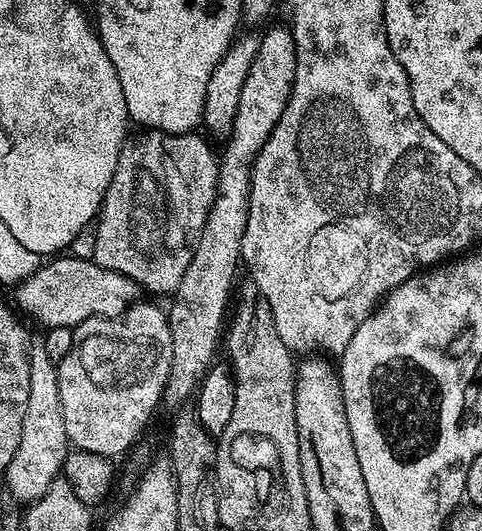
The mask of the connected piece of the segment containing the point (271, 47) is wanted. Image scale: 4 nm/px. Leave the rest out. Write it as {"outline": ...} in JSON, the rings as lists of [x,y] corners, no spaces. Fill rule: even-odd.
{"outline":[[[268,31],[259,42],[254,59],[249,59],[246,68],[246,79],[240,88],[240,100],[234,117],[234,131],[225,141],[226,151],[220,154],[218,163],[218,195],[214,197],[208,220],[198,238],[188,272],[184,272],[178,289],[169,299],[172,368],[162,393],[163,407],[185,407],[189,403],[186,401],[195,397],[207,372],[215,365],[214,353],[217,350],[219,353],[224,338],[224,323],[236,286],[234,277],[242,262],[242,237],[250,215],[250,172],[254,159],[270,139],[270,134],[288,104],[295,80],[296,46],[291,31]]]}

